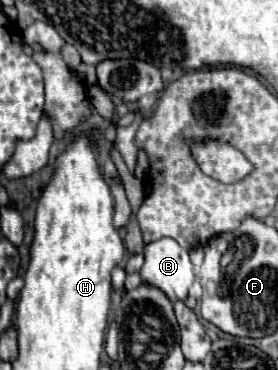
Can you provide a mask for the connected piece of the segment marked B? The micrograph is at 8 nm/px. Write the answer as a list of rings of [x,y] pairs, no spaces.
[[[161,238],[145,244],[143,256],[143,282],[159,288],[171,302],[185,300],[189,286],[195,280],[189,252],[183,250],[173,238]]]

